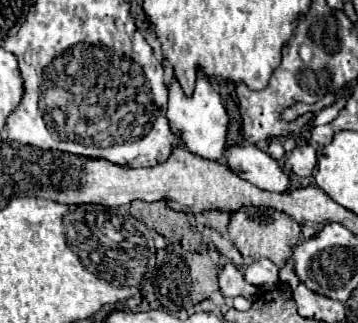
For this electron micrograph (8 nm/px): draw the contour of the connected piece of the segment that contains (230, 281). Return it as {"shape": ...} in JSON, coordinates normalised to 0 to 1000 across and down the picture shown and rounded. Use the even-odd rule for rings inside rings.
{"shape":[[[634,811],[628,824],[623,824],[623,836],[612,842],[612,892],[617,892],[617,910],[623,916],[645,916],[645,923],[656,923],[656,916],[684,916],[690,929],[712,929],[718,923],[718,910],[723,910],[723,898],[707,885],[707,879],[696,879],[696,873],[684,873],[684,861],[679,861],[679,842],[668,836],[668,830],[656,830],[645,811]]]}

